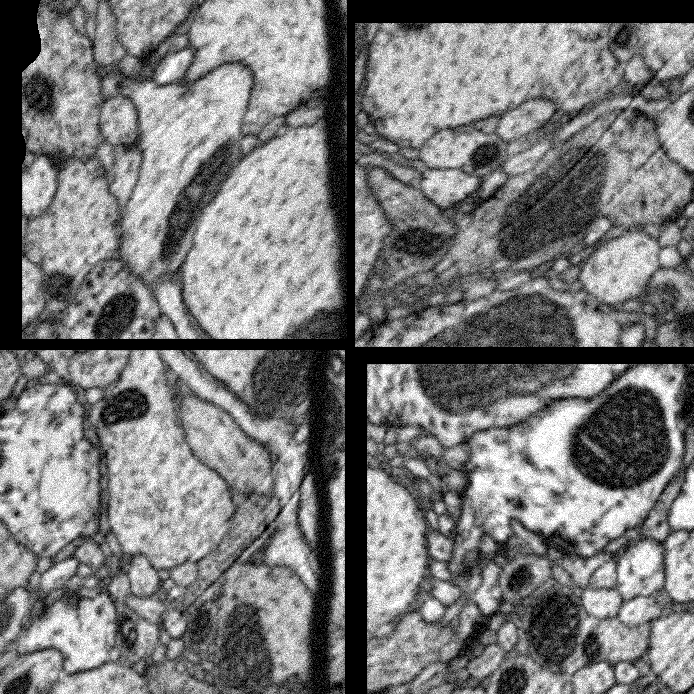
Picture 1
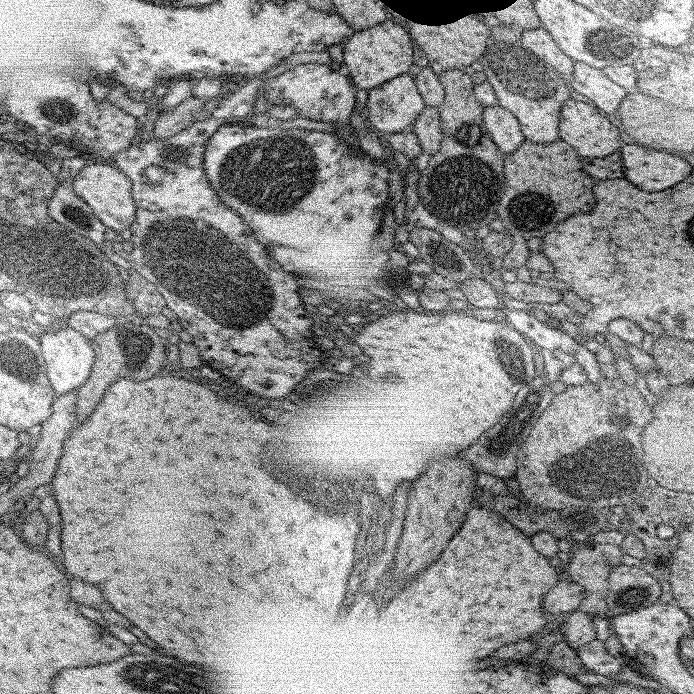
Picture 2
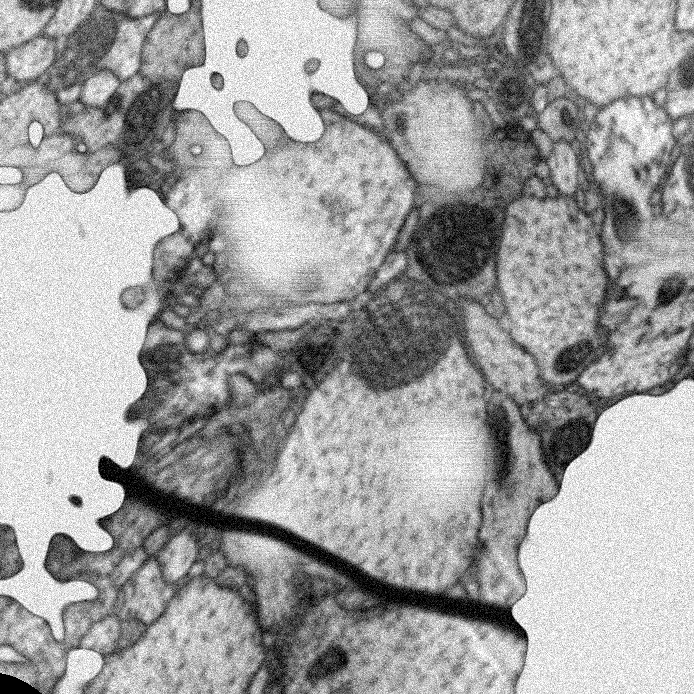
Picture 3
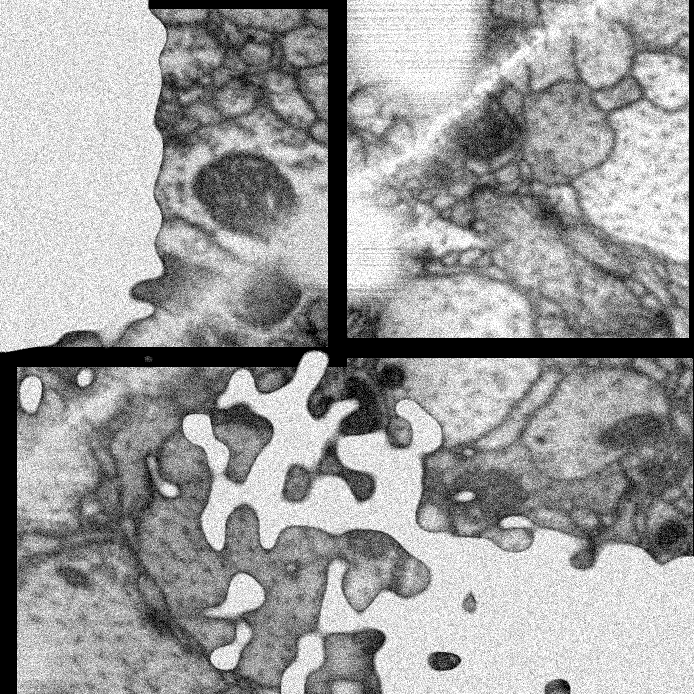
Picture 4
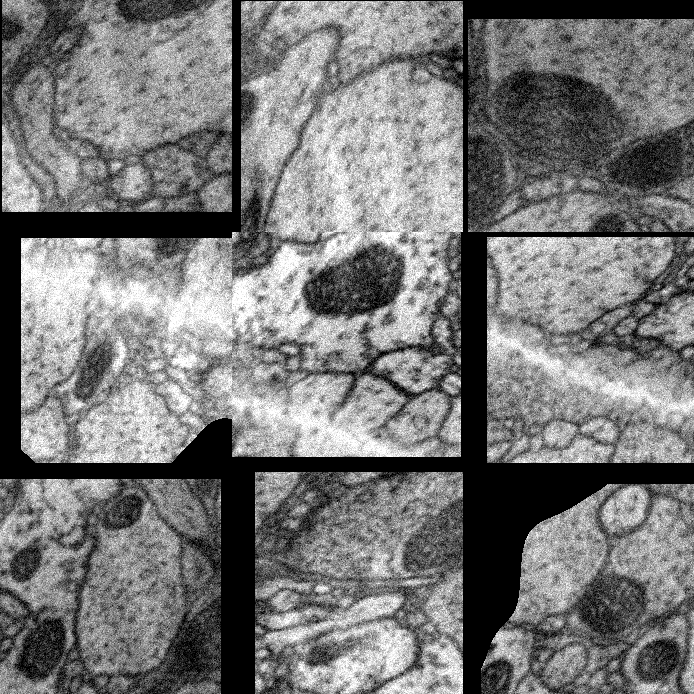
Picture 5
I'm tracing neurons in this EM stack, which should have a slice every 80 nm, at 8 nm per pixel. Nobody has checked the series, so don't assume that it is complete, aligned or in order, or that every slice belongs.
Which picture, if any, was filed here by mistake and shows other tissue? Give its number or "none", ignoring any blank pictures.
none

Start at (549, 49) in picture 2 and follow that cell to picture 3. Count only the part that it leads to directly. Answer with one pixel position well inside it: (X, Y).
(28, 62)

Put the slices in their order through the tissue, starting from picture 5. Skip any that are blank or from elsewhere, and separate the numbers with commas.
5, 3, 4, 1, 2

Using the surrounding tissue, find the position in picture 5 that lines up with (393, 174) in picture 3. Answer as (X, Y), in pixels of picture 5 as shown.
(508, 261)

